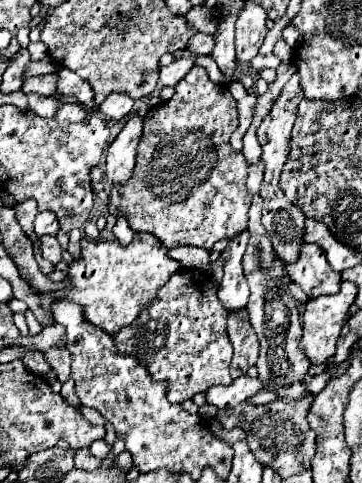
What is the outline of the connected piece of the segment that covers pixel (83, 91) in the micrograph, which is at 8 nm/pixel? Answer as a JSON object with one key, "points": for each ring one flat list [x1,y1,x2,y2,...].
{"points":[[60,67,58,69,58,93,66,97,76,97,78,103,94,107,94,93,88,81,78,77,74,71]]}

